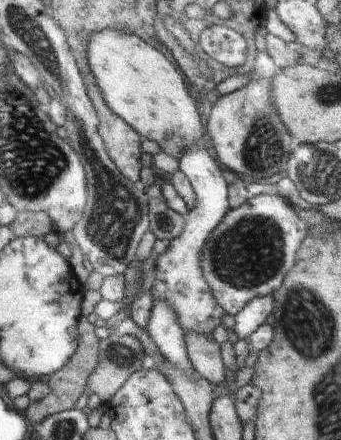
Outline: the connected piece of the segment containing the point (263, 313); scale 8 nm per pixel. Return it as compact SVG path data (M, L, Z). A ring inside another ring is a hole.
M273 296L256 298L246 305L234 316L235 326L233 331L238 340L248 340L249 337L266 321L266 317L273 313Z

